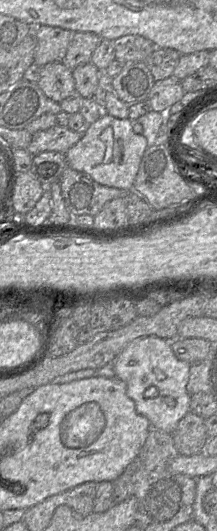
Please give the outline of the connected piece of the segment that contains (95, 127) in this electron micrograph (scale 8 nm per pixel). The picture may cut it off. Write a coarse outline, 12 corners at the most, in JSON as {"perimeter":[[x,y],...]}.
{"perimeter":[[107,113],[65,153],[67,166],[131,191],[147,139]]}

